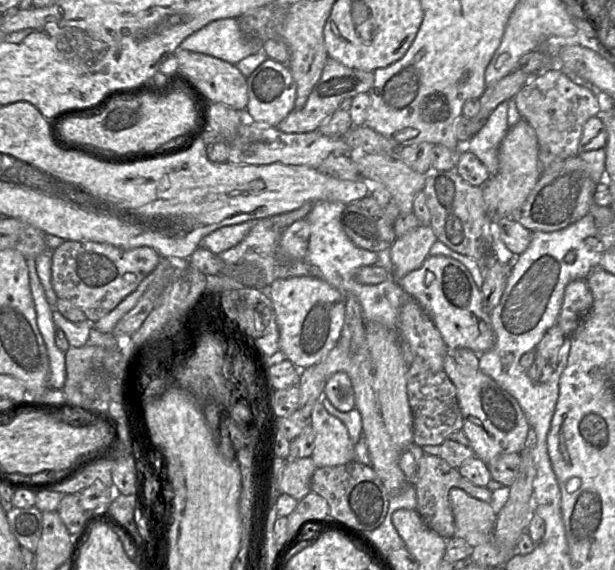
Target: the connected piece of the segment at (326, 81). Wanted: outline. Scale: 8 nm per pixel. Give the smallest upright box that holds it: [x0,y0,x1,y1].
[276,58,374,133]

